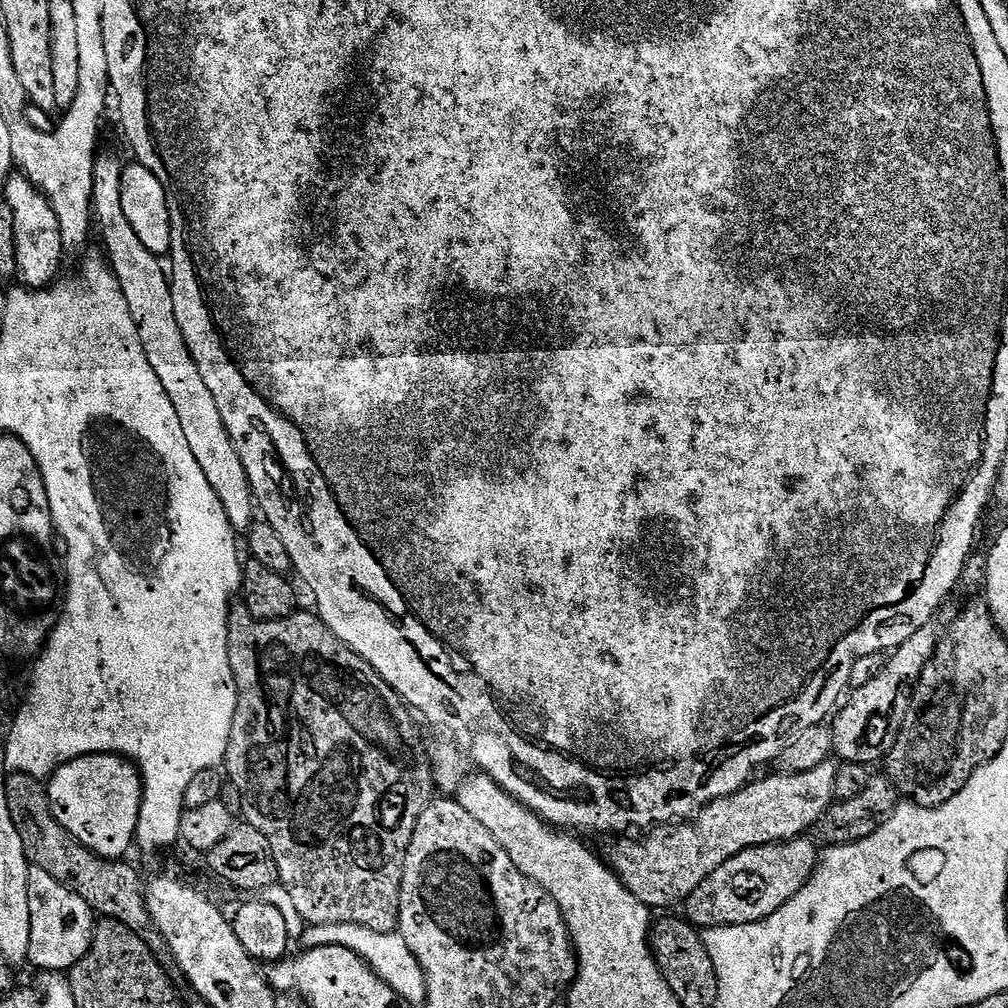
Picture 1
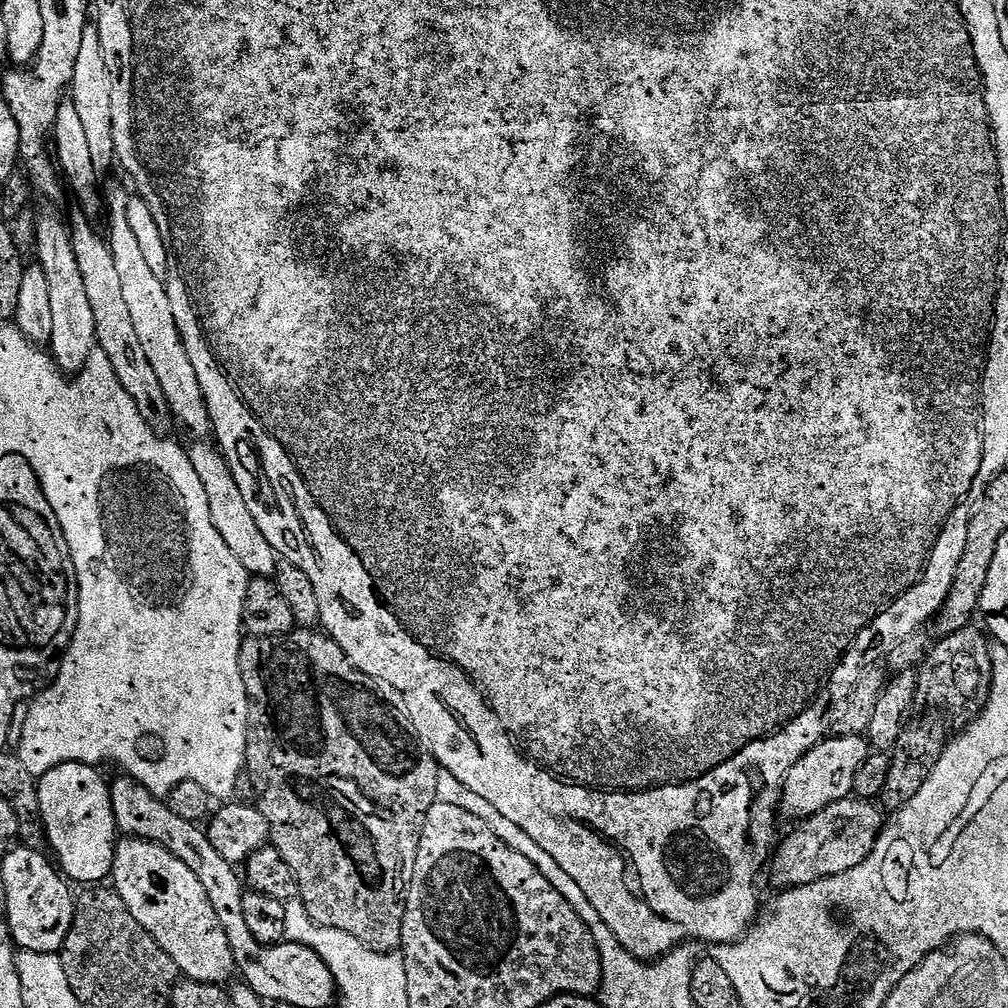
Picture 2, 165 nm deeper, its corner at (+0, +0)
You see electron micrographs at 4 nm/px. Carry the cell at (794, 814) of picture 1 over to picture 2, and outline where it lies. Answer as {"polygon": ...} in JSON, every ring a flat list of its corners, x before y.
{"polygon":[[837,736,821,739,811,745,803,756,791,761,792,768,786,774,782,789,782,812,788,816,807,818,826,810,839,800,853,795,852,787,858,769,870,754,870,745,864,736]]}

